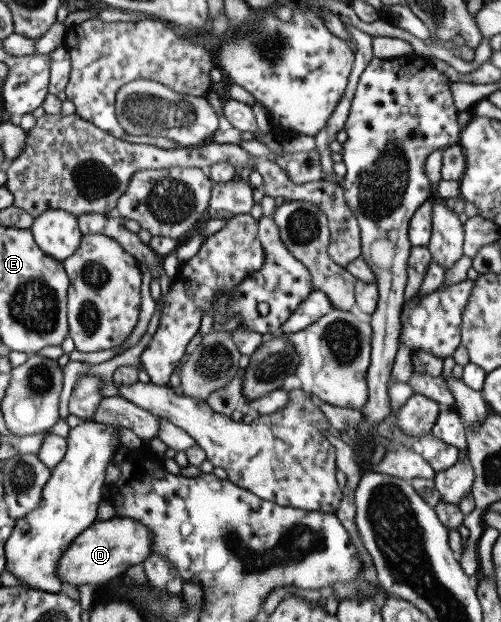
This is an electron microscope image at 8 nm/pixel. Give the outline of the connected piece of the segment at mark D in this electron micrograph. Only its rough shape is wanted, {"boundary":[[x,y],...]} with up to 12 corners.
{"boundary":[[133,519],[95,520],[58,558],[61,583],[99,587],[151,553]]}

